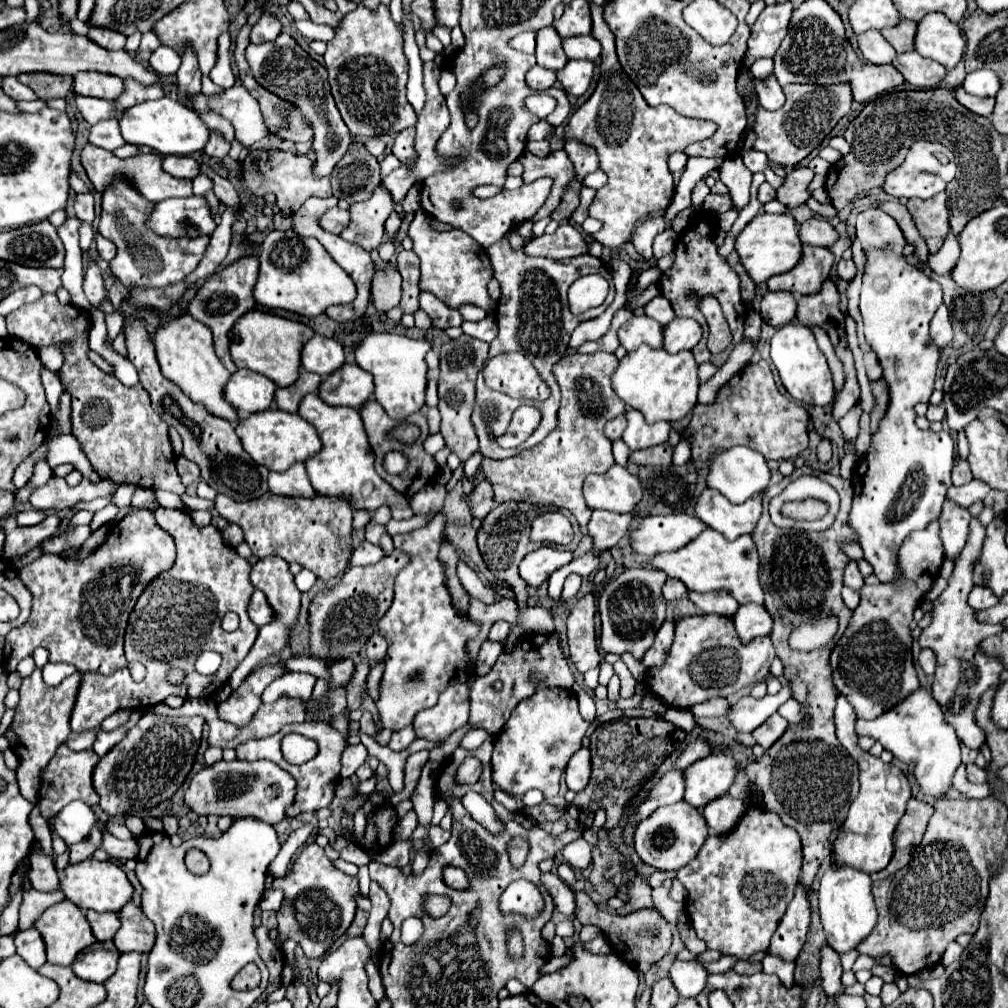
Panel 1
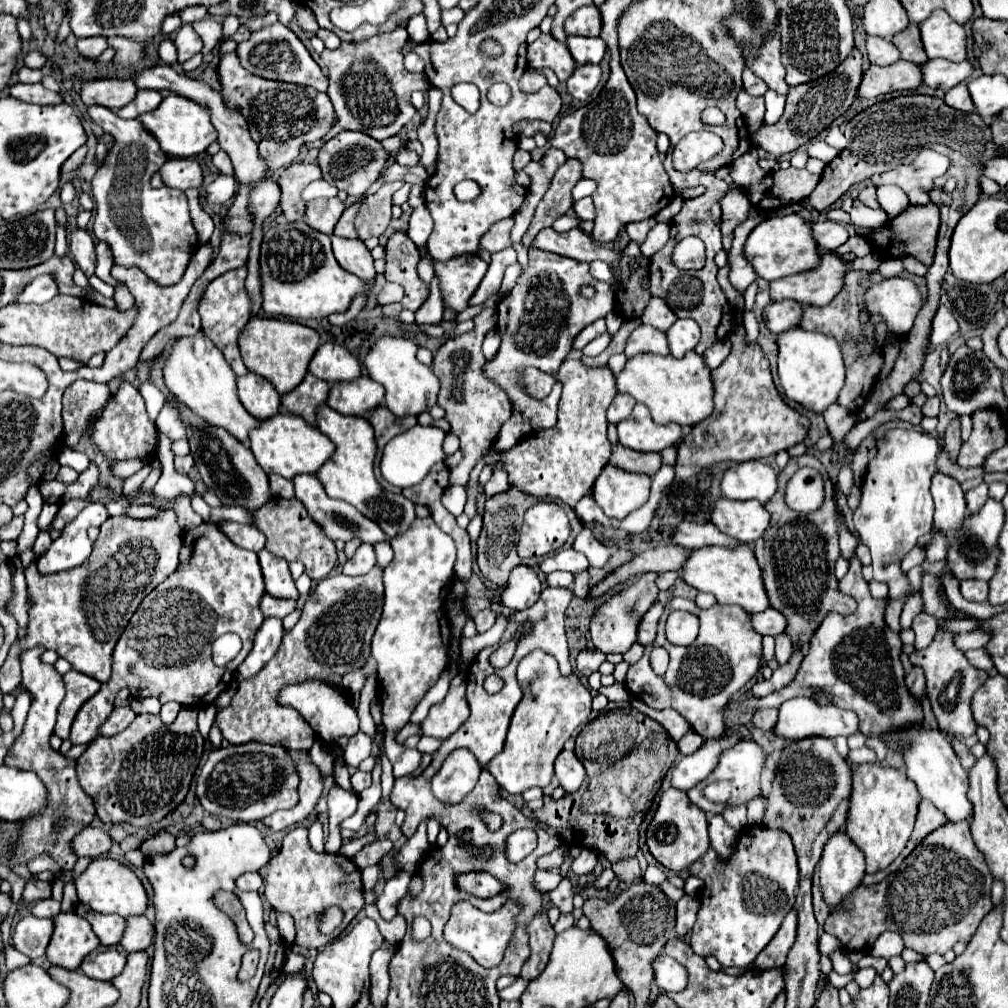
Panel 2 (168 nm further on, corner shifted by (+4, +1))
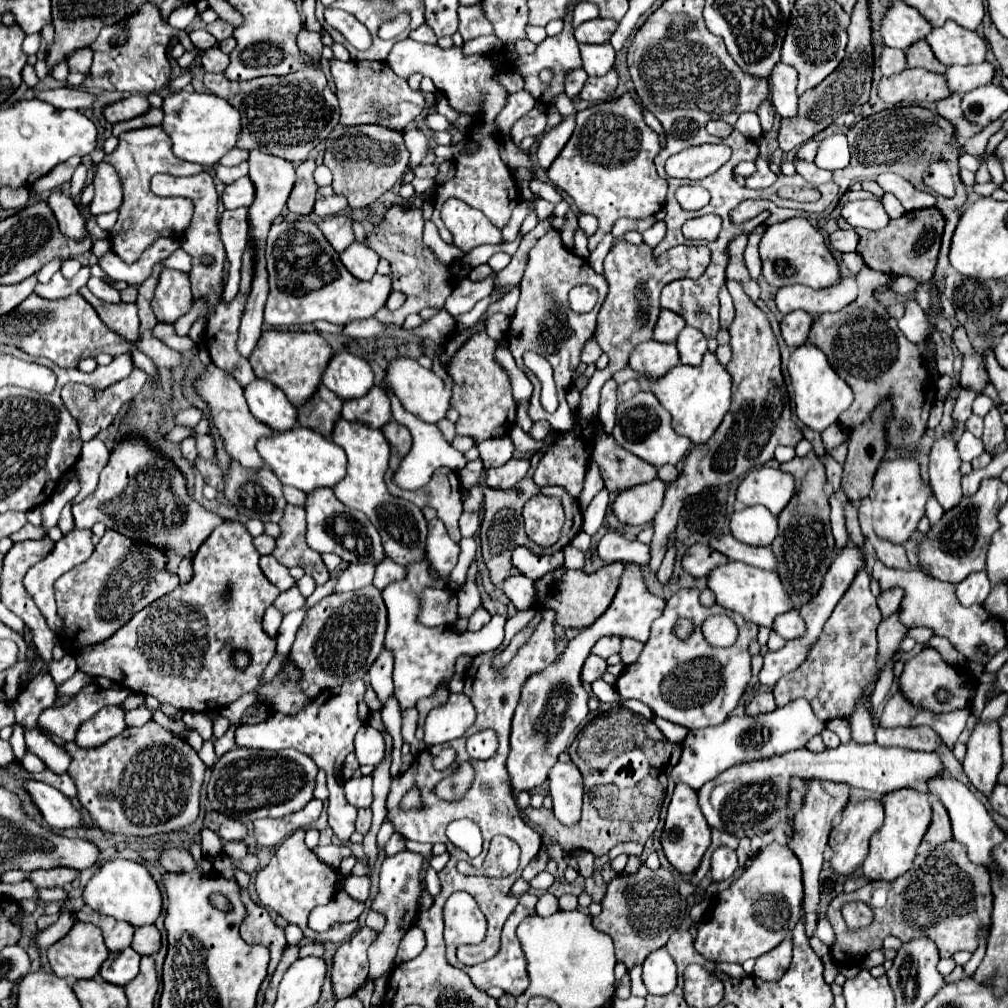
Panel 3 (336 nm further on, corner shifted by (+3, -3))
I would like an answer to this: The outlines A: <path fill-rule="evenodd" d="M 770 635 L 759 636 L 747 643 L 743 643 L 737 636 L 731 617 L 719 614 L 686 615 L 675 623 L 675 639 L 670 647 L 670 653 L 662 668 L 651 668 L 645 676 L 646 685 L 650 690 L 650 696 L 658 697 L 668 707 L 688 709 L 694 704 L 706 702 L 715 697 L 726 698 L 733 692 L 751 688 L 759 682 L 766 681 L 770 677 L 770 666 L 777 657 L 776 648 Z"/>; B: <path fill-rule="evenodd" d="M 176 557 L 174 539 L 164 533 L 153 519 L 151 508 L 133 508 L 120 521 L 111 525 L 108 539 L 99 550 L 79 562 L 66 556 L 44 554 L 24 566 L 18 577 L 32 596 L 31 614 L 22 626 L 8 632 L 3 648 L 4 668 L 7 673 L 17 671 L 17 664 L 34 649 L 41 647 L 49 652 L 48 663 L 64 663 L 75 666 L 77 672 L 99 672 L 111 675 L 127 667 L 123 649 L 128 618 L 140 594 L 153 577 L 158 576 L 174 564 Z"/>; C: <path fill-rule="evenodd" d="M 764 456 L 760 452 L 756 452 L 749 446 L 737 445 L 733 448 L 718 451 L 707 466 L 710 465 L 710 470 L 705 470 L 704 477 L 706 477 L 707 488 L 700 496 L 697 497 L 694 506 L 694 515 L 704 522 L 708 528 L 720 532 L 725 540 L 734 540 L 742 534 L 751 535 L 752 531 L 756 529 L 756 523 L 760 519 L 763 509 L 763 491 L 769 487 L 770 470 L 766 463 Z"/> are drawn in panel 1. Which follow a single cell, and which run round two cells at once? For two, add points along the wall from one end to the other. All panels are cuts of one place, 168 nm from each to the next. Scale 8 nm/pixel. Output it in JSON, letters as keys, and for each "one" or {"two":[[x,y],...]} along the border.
{"A":"one","B":"one","C":{"two":[[708,487],[715,488],[729,501],[736,503],[745,500],[756,492],[762,492]]}}

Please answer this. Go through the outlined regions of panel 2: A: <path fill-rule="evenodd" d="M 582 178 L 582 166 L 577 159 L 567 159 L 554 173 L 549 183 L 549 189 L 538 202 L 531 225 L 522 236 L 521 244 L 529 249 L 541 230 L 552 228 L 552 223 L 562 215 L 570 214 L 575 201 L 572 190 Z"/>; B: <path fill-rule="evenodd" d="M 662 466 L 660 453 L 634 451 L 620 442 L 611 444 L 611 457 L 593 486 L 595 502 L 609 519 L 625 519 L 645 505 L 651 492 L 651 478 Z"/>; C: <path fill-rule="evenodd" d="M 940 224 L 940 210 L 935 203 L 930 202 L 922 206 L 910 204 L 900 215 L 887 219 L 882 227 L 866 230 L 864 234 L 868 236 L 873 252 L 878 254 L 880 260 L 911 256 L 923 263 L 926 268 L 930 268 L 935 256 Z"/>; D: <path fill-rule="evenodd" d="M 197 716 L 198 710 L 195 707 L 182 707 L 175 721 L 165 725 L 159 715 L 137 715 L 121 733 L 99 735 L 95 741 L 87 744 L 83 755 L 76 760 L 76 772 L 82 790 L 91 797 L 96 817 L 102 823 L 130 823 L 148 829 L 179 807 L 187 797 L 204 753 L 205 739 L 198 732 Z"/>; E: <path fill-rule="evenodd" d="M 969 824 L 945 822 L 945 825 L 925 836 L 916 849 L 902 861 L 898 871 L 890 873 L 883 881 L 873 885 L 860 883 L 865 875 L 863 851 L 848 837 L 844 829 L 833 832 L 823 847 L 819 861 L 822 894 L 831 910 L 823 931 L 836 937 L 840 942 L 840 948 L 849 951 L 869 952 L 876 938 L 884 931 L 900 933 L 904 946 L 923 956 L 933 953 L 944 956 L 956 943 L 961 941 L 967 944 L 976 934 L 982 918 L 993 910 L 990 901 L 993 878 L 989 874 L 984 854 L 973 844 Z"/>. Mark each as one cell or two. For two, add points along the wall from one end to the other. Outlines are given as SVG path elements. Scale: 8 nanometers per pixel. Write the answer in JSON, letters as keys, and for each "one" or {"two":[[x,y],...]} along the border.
{"A":"one","B":{"two":[[608,464],[630,472],[648,474],[651,477]]},"C":"one","D":"one","E":{"two":[[860,883],[842,900],[838,907],[831,910]]}}

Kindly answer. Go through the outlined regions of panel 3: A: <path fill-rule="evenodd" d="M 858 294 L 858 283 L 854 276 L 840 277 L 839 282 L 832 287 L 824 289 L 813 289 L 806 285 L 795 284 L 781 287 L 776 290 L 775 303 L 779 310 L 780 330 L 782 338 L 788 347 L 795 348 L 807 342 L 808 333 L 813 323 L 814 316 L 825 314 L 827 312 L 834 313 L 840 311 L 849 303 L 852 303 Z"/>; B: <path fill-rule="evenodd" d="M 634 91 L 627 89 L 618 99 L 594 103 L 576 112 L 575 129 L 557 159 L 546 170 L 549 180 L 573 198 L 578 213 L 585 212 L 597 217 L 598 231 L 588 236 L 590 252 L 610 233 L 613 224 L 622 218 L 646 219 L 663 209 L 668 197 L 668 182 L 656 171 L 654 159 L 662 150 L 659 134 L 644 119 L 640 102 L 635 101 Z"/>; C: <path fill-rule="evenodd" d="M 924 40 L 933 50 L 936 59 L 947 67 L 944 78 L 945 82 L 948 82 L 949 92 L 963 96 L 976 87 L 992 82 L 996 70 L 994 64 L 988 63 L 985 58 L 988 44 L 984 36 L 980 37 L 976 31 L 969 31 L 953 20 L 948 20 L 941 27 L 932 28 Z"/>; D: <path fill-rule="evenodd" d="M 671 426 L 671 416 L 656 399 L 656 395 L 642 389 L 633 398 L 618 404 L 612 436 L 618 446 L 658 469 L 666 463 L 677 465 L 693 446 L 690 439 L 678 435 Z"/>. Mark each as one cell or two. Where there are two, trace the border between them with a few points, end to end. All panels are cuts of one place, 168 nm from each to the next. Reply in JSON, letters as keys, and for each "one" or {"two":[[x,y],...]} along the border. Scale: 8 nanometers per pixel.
{"A":{"two":[[779,315],[787,314],[791,310],[802,309],[813,316]]},"B":"one","C":{"two":[[985,61],[964,65],[951,64],[947,67]]},"D":"one"}

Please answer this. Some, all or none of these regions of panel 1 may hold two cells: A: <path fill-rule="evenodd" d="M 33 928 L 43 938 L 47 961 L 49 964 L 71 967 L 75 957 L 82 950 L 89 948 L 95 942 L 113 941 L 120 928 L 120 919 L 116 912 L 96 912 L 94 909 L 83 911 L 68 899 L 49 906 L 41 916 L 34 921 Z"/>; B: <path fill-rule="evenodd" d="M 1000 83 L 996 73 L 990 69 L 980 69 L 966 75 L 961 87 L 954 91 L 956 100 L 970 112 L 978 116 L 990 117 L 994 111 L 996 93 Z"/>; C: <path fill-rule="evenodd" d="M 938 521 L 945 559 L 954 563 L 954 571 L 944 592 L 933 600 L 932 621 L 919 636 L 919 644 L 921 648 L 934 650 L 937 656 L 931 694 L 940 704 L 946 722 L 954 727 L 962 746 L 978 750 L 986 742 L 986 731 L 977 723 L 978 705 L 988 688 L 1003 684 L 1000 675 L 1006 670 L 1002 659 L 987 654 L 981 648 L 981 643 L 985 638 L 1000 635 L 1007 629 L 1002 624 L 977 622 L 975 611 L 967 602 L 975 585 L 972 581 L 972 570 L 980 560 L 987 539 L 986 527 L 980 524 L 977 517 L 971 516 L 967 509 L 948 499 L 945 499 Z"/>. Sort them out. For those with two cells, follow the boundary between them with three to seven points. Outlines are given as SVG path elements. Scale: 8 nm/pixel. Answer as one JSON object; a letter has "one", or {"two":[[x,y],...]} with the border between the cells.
{"A":{"two":[[85,911],[85,917],[89,923],[91,934],[97,940]]},"B":{"two":[[960,87],[971,95],[994,97]]},"C":{"two":[[973,517],[969,523],[967,539],[955,563]]}}

